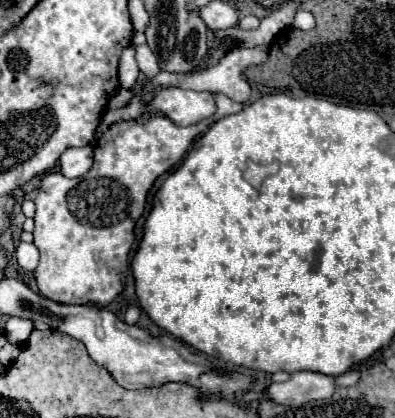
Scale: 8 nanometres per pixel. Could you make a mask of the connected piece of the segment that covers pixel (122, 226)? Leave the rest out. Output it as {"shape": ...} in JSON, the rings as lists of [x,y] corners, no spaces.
{"shape":[[[215,94],[217,110],[211,118],[195,124],[195,126],[177,126],[167,116],[147,116],[141,120],[129,120],[113,124],[95,144],[95,162],[93,168],[75,180],[65,178],[59,172],[45,174],[41,180],[41,188],[35,196],[35,246],[39,248],[41,260],[35,268],[33,276],[37,280],[39,292],[45,298],[63,302],[63,304],[99,304],[107,306],[111,304],[127,284],[127,270],[129,270],[129,250],[135,240],[135,222],[145,212],[147,192],[151,190],[153,182],[171,170],[187,152],[193,138],[203,134],[209,124],[217,122],[219,118],[227,114],[237,114],[241,110],[241,104],[235,104],[225,94]]]}

